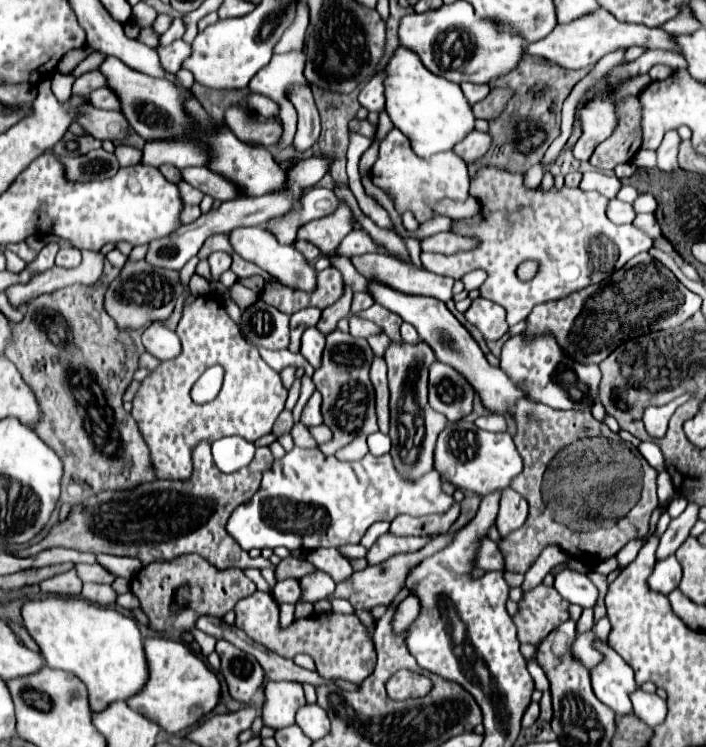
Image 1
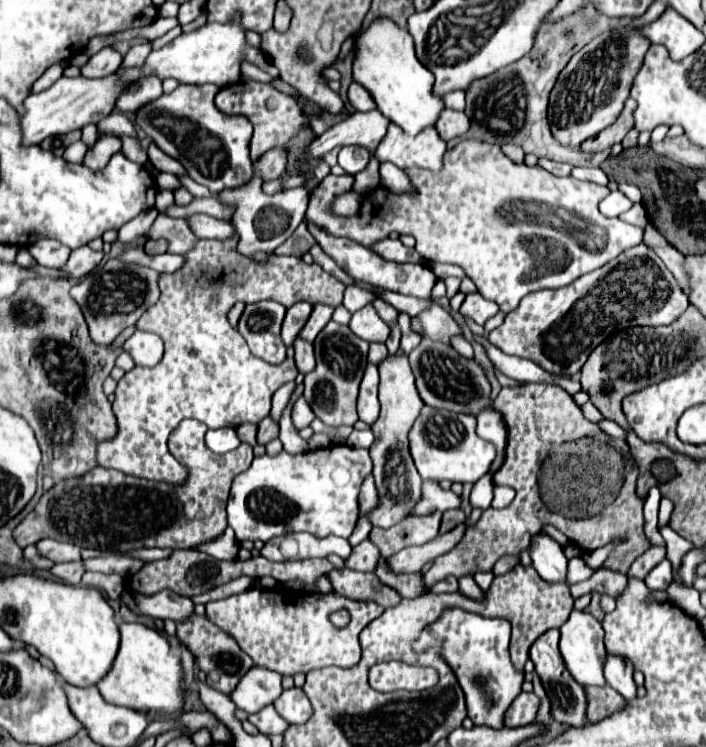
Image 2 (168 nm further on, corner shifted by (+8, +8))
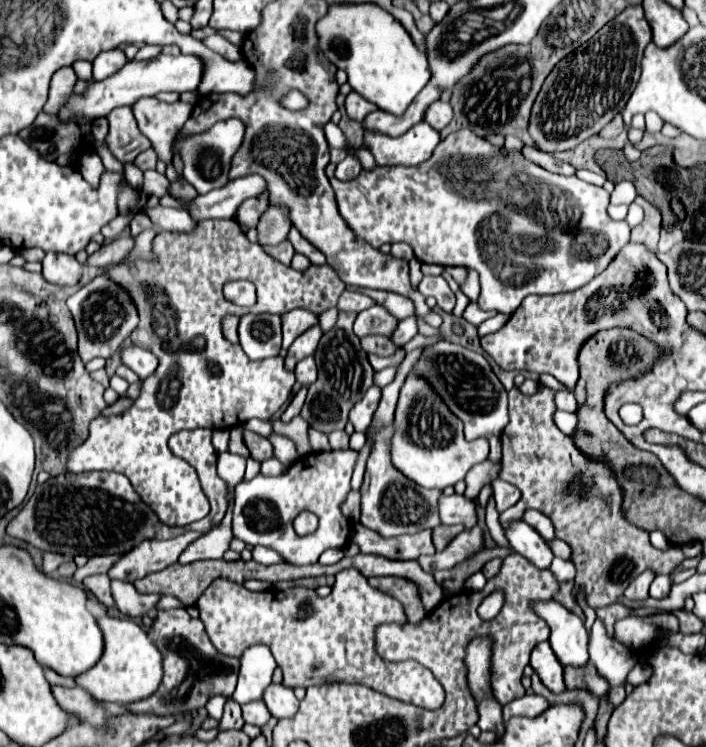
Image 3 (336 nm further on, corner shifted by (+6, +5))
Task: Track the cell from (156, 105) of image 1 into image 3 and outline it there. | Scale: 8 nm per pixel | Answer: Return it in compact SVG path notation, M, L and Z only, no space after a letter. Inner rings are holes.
M226 119L220 123L214 123L208 131L202 133L192 133L192 135L182 135L178 131L174 139L174 149L184 161L184 179L198 191L198 193L208 193L212 189L224 187L228 179L228 169L232 167L232 159L236 151L240 149L240 143L244 143L244 123L240 119Z

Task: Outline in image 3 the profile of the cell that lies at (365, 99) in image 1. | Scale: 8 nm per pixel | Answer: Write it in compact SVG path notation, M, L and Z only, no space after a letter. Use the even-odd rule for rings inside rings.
M350 91L350 95L346 97L346 113L348 113L348 117L350 119L354 119L354 121L362 121L368 113L372 113L372 111L376 111L378 107L376 105L372 105L370 101L366 101L362 95L358 95L358 93L354 93L354 91Z

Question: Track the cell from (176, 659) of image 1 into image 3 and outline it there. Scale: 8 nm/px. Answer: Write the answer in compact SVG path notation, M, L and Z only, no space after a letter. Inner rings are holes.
M108 615L100 617L98 625L104 633L104 655L90 671L78 675L76 683L104 703L128 705L156 693L164 677L162 655L146 631L132 619L114 619Z

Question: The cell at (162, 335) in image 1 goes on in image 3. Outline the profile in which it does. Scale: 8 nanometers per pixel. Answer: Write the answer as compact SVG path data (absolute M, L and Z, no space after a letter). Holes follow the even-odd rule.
M140 345L122 347L120 357L122 357L122 363L126 367L130 367L140 379L146 379L148 375L152 375L156 371L156 367L158 367L156 355L152 355L152 351L144 349Z

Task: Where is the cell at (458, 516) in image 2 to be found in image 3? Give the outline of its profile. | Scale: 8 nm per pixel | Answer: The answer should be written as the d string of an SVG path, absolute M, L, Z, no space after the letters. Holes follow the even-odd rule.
M438 525L438 527L434 529L434 535L432 535L434 547L440 551L440 549L446 547L462 529L464 529L464 525Z

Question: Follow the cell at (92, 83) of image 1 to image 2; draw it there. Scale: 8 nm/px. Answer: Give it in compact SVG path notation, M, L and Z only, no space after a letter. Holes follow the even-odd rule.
M106 46L100 52L96 52L80 72L86 78L104 78L110 72L114 72L120 64L122 64L122 56L112 46Z

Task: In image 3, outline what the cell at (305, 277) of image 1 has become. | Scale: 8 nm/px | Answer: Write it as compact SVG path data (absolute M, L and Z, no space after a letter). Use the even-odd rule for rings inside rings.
M154 207L146 209L152 223L162 231L178 231L178 233L192 233L196 229L196 221L184 209L168 209L168 207Z

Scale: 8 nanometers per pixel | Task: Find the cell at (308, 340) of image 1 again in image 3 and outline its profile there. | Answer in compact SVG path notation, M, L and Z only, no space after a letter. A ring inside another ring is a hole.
M304 357L296 369L296 381L300 381L302 385L310 385L316 381L316 363L314 363L314 357Z

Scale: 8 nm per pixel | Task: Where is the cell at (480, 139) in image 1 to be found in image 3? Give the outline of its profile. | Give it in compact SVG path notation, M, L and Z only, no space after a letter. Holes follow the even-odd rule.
M442 101L432 103L428 107L428 111L426 111L424 121L430 123L436 131L442 131L452 121L452 107L450 107L450 103L442 103Z

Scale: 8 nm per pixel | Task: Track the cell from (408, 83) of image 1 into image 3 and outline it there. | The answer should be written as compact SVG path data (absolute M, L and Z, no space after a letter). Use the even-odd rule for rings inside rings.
M330 5L328 13L316 25L320 49L336 65L346 69L350 87L378 109L392 115L404 115L414 97L430 81L426 55L414 45L410 33L386 9L364 5Z

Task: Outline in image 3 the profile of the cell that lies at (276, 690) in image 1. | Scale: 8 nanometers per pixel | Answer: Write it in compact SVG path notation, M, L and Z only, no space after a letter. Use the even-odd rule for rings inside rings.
M254 645L246 649L240 657L240 677L232 699L240 705L260 701L264 691L272 683L274 669L276 661L266 645Z

